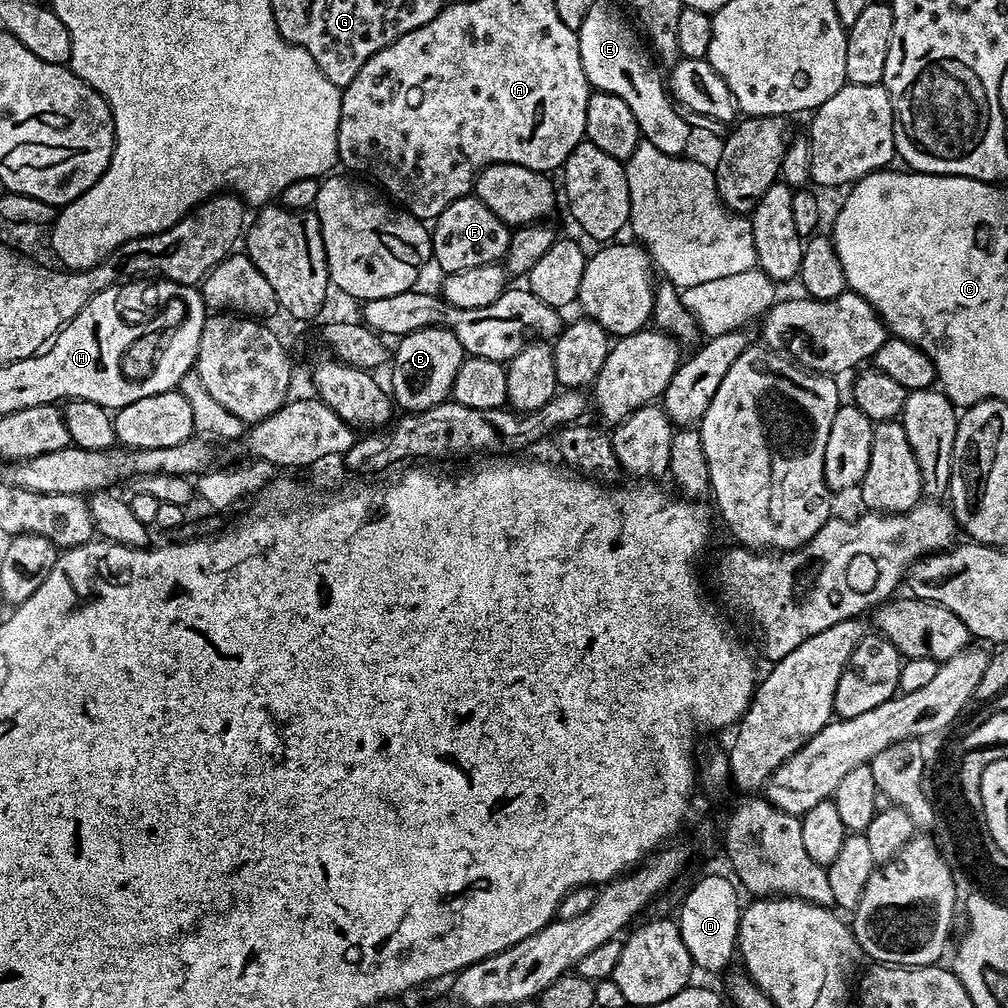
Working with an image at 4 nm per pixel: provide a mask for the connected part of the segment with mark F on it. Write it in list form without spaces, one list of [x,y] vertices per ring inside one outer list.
[[[472,194],[458,198],[450,206],[446,206],[446,210],[442,210],[442,214],[436,217],[430,231],[431,259],[436,260],[437,266],[444,274],[503,261],[512,241],[509,225],[503,224],[492,210]]]

